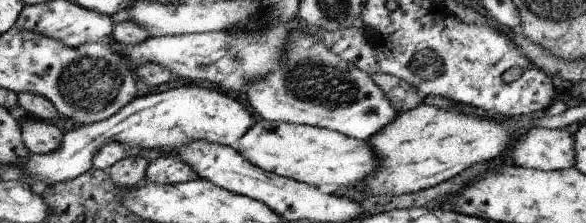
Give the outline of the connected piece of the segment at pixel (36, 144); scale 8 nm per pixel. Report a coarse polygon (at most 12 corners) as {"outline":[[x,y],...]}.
{"outline":[[30,118],[20,126],[31,153],[47,155],[61,146],[64,132]]}

